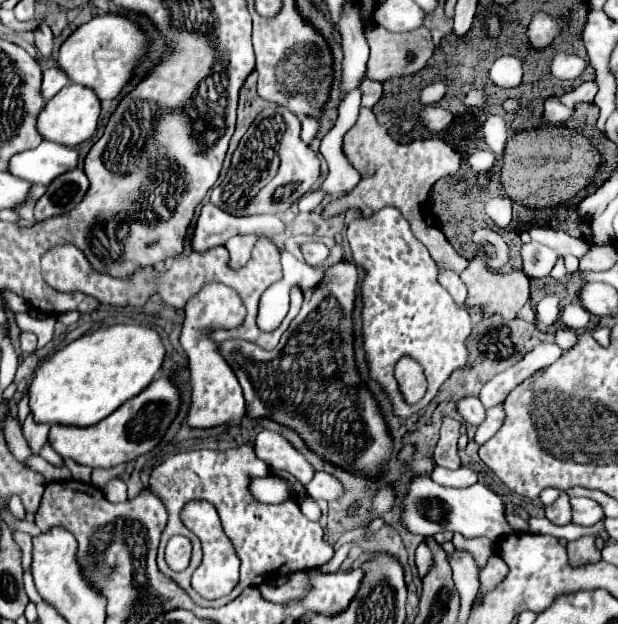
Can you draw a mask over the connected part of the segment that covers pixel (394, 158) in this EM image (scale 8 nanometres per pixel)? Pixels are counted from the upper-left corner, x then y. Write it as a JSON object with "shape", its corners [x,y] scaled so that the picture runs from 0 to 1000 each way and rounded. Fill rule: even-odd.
{"shape":[[[586,171],[576,200],[557,216],[557,252],[566,258],[566,264],[573,271],[583,274],[586,287],[566,309],[534,322],[524,332],[521,348],[534,351],[570,332],[586,335],[586,348],[599,348],[621,332],[641,332],[663,357],[663,367],[673,377],[673,383],[696,399],[699,415],[725,431],[735,431],[738,438],[748,438],[748,431],[751,431],[751,425],[757,425],[757,418],[751,412],[738,409],[738,402],[728,396],[728,389],[722,386],[715,370],[706,367],[706,357],[702,357],[699,345],[693,341],[699,296],[715,284],[728,284],[728,280],[741,277],[741,271],[748,264],[748,248],[741,242],[735,242],[728,232],[722,232],[712,223],[680,223],[680,226],[650,232],[650,229],[638,226],[621,210],[621,204],[612,200],[602,175]]]}

